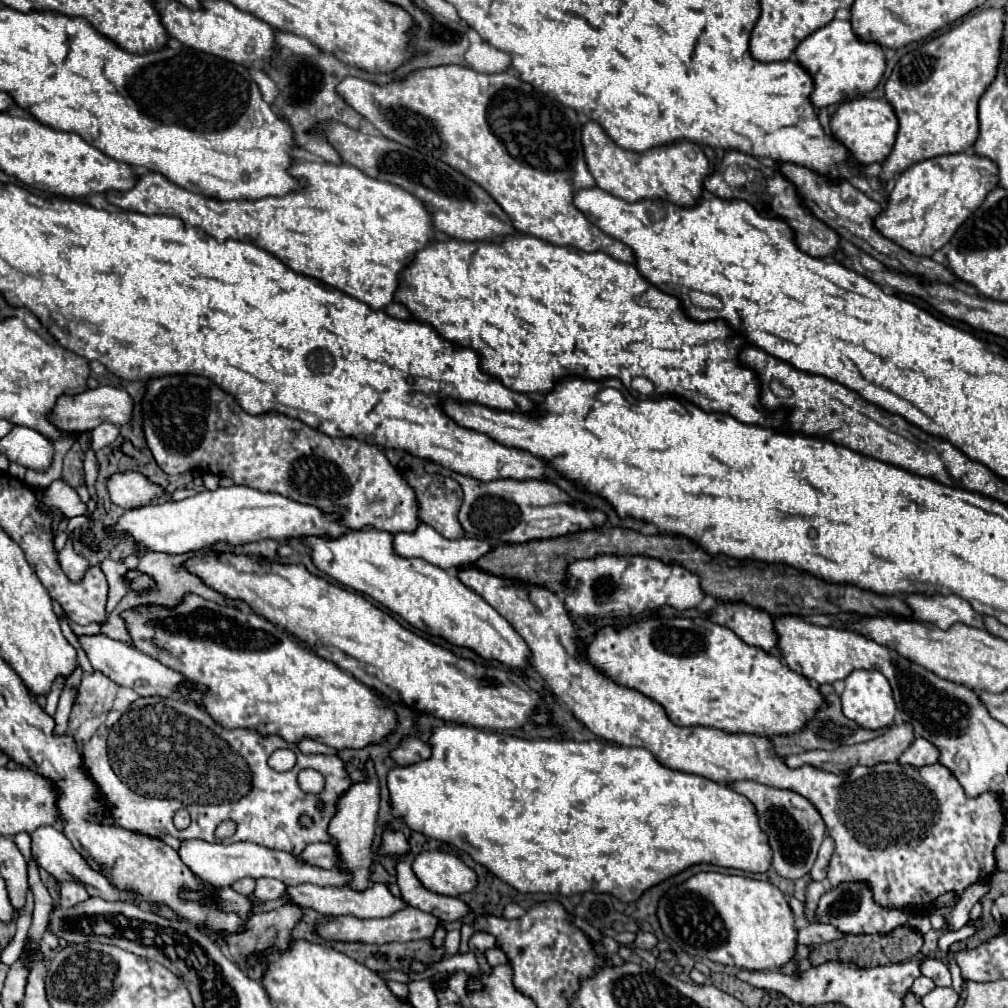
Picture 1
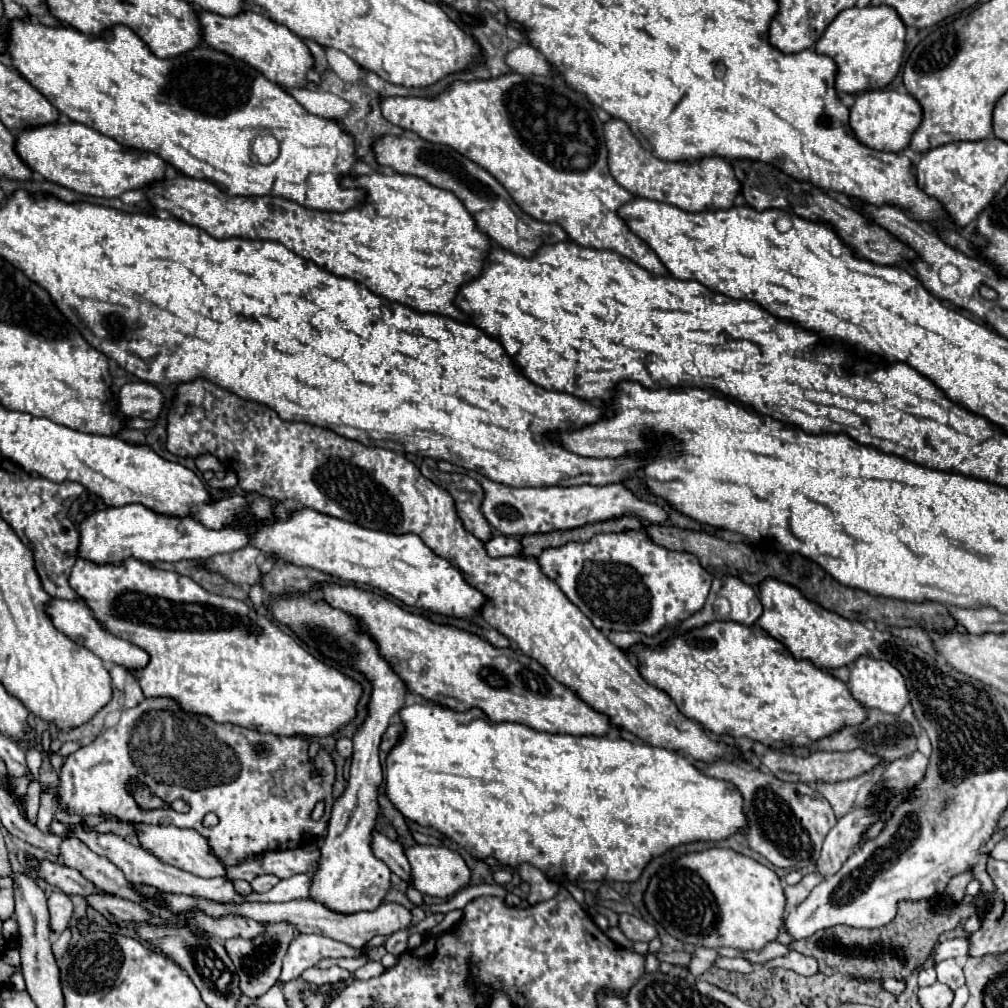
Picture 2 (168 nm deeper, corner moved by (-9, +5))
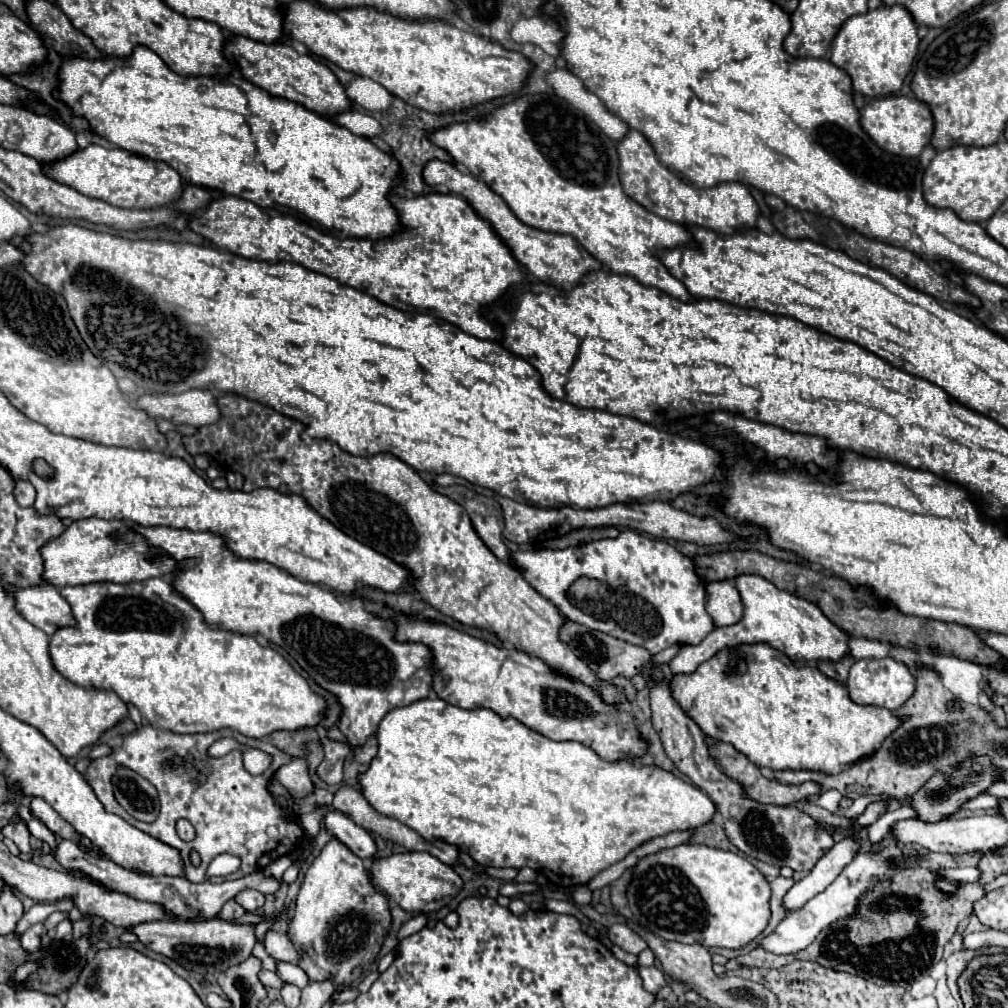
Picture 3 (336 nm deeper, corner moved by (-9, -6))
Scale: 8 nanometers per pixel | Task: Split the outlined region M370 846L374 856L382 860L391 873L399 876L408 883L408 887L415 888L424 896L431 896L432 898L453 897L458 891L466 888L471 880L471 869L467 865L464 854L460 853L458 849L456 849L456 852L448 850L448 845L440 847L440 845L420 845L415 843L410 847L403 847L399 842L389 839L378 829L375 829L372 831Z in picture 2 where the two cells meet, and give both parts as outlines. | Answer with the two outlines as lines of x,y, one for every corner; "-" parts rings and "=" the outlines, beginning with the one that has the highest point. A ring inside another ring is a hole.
378,829
372,831
371,849
374,856
382,860
390,869
404,881
410,879
410,863
406,859
404,847
397,841
393,841
385,836
=
415,843
410,847
404,847
406,859
410,863
410,879
408,887
415,888
424,896
432,898
453,897
458,891
463,890
469,885
471,880
471,869
467,865
464,854
460,850
448,850
449,846
440,847
433,845
420,845

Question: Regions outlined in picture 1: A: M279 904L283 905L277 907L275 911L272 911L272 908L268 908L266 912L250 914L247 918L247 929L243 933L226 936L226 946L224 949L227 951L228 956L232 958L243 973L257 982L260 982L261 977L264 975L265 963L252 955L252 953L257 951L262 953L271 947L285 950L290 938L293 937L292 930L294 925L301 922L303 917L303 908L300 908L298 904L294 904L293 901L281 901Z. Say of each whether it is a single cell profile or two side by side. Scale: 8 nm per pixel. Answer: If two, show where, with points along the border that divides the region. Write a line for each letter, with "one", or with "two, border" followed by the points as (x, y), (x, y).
A: one

